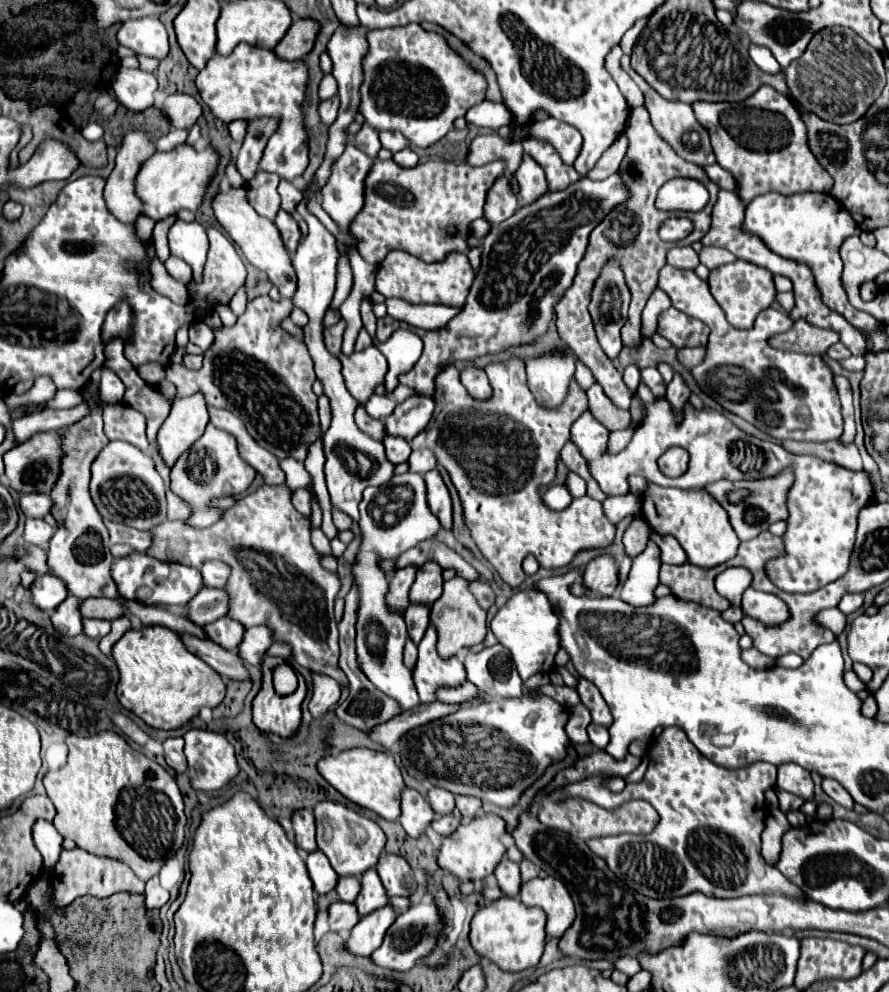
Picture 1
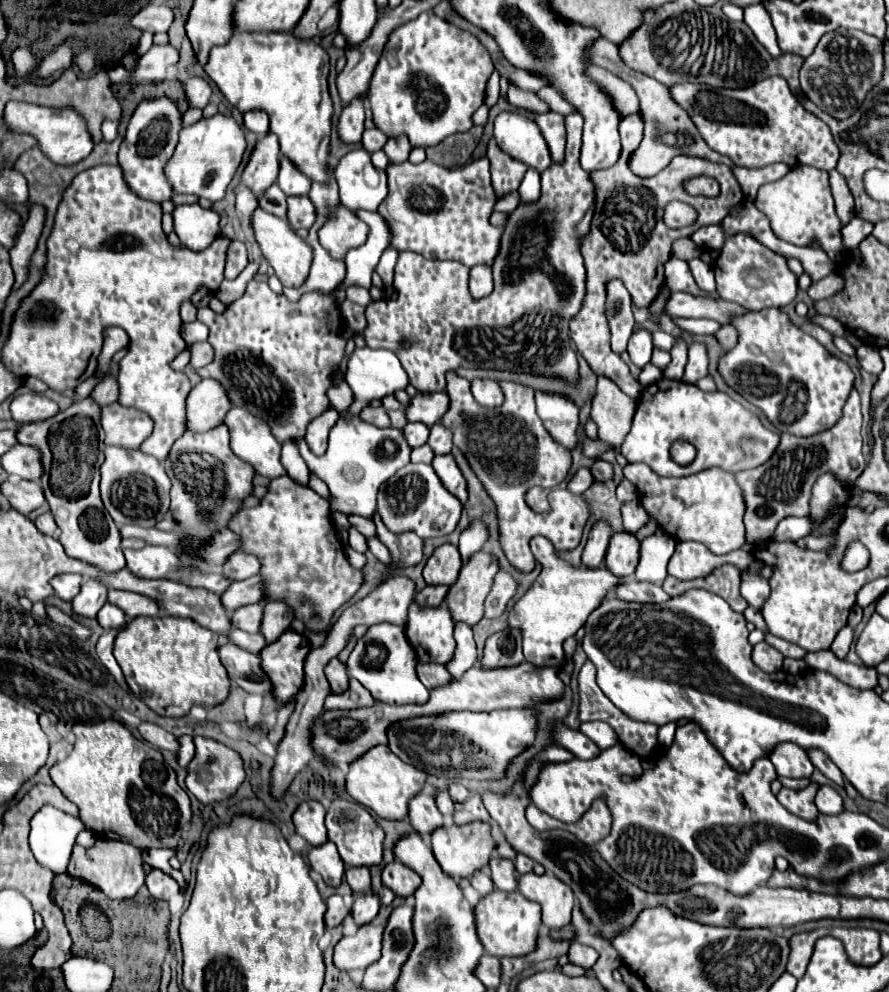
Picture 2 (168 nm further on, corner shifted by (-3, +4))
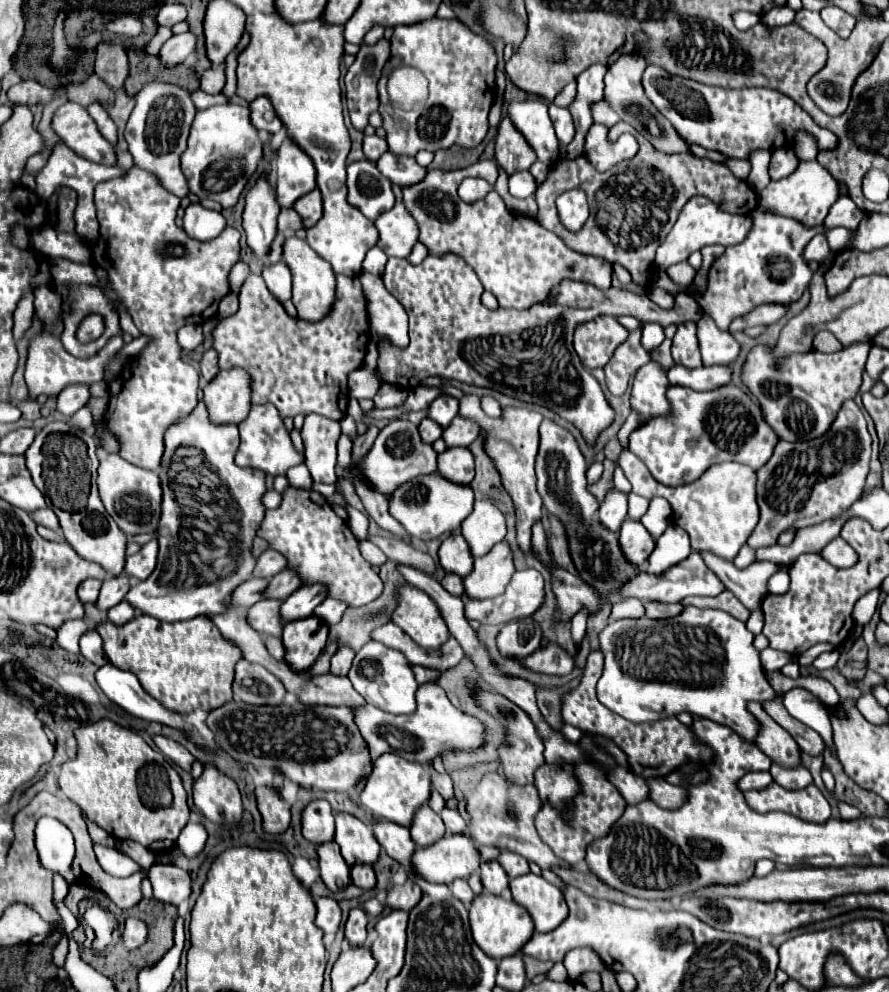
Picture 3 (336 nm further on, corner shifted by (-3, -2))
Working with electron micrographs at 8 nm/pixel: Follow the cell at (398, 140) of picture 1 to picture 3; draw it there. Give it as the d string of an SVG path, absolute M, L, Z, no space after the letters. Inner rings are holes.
M391 152L377 160L377 168L397 186L415 186L427 176L427 168L421 168L415 158L395 158Z

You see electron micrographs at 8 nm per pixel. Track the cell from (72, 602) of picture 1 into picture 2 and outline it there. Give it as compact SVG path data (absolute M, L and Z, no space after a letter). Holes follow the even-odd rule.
M85 578L81 582L79 594L71 600L73 614L85 616L85 618L95 618L99 608L105 604L105 598L107 598L107 586L101 584L99 580Z

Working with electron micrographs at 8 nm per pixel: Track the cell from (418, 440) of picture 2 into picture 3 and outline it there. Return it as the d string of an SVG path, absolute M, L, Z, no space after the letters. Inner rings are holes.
M425 418L425 420L421 422L421 426L419 426L419 432L423 434L423 440L425 440L425 442L431 442L431 444L433 444L437 438L441 438L443 426L437 424L437 422L431 420L431 418Z

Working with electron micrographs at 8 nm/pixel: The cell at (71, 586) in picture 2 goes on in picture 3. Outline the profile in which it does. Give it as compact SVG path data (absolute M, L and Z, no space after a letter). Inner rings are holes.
M87 578L85 582L79 584L79 598L81 602L95 602L97 596L99 596L99 590L101 590L101 580L97 578Z

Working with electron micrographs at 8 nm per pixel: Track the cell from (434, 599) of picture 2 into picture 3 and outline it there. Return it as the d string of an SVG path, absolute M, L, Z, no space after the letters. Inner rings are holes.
M447 574L443 580L441 580L441 584L443 584L443 588L447 590L447 592L451 592L451 594L457 594L457 596L461 596L463 592L465 592L465 588L463 588L463 578L459 576L459 574Z

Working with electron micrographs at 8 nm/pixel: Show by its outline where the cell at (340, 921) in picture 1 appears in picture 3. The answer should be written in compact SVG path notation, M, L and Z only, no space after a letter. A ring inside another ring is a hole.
M315 898L317 920L315 924L325 932L325 936L335 936L341 924L341 908L333 898Z

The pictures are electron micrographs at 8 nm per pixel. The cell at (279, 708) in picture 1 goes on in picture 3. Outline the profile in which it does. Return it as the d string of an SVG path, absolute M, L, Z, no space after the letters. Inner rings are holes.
M317 616L287 622L283 628L283 644L291 668L307 670L325 648L327 634L327 624Z

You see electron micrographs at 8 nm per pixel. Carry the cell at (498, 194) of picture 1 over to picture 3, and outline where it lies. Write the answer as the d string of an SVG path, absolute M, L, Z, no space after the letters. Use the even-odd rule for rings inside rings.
M505 116L499 124L499 134L495 140L495 158L507 174L513 174L517 170L529 170L529 166L537 160L535 150L515 128L509 116Z

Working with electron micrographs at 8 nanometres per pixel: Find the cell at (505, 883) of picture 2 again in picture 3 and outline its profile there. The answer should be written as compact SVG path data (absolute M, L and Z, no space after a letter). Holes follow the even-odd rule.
M489 860L489 862L481 864L481 882L483 882L485 892L497 894L497 896L505 894L507 886L509 886L509 878L497 860Z

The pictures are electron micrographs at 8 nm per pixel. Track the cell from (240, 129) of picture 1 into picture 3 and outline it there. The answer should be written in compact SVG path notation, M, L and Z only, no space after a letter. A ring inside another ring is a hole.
M267 96L255 98L255 102L251 102L249 108L251 108L251 122L255 124L257 130L265 130L269 134L275 134L275 132L279 132L283 128L283 122L275 114L273 104L271 104L271 100Z

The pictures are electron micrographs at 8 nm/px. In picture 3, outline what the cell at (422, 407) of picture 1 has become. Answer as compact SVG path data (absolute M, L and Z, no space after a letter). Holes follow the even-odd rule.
M441 396L429 404L429 418L435 418L435 422L443 424L443 428L447 428L457 414L459 414L459 400L453 396Z

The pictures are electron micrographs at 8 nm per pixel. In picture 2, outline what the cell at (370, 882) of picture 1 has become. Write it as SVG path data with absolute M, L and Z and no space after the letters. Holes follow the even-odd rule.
M367 892L359 898L355 898L353 906L351 906L351 916L355 918L355 922L361 926L361 924L367 924L371 922L377 912L381 908L381 902L379 902L379 896L375 892Z

